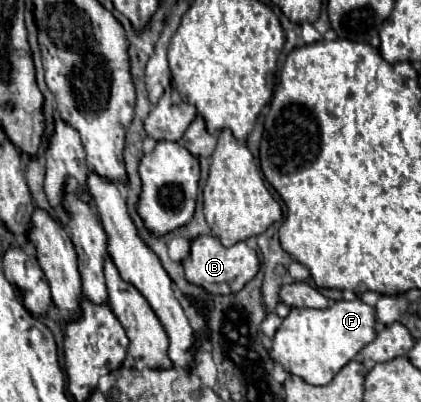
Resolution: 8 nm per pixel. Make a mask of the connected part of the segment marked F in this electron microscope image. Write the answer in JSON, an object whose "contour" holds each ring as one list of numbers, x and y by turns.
{"contour":[[359,297,353,301,333,301,325,309,293,307,273,337,271,359,281,363,287,373,299,375,311,385,327,385,375,335,375,307,369,307]]}

